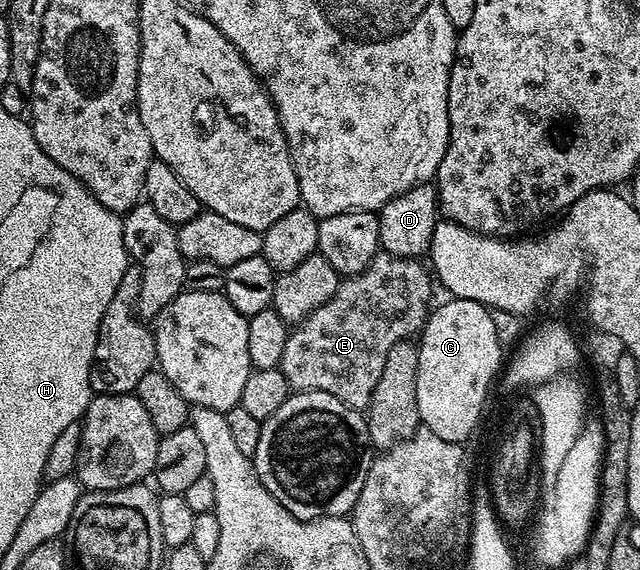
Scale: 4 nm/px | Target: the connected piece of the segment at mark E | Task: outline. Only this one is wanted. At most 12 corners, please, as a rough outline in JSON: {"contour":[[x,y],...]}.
{"contour":[[380,250],[287,336],[296,392],[367,408],[433,279]]}

